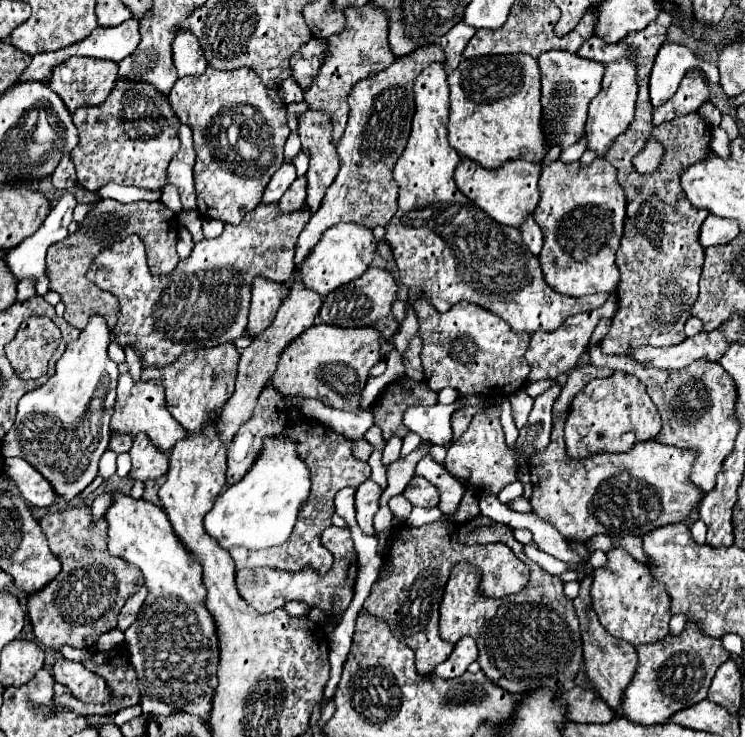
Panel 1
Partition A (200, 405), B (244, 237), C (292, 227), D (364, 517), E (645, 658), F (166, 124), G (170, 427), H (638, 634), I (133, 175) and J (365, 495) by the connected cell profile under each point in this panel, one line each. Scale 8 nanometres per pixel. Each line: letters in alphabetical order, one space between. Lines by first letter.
A
B C
D J
E
F I
G
H

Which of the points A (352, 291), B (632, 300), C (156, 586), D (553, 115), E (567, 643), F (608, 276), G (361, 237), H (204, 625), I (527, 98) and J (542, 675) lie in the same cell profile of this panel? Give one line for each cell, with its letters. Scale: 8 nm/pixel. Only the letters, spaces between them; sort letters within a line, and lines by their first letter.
A
B
C H
D
E J
F
G
I

